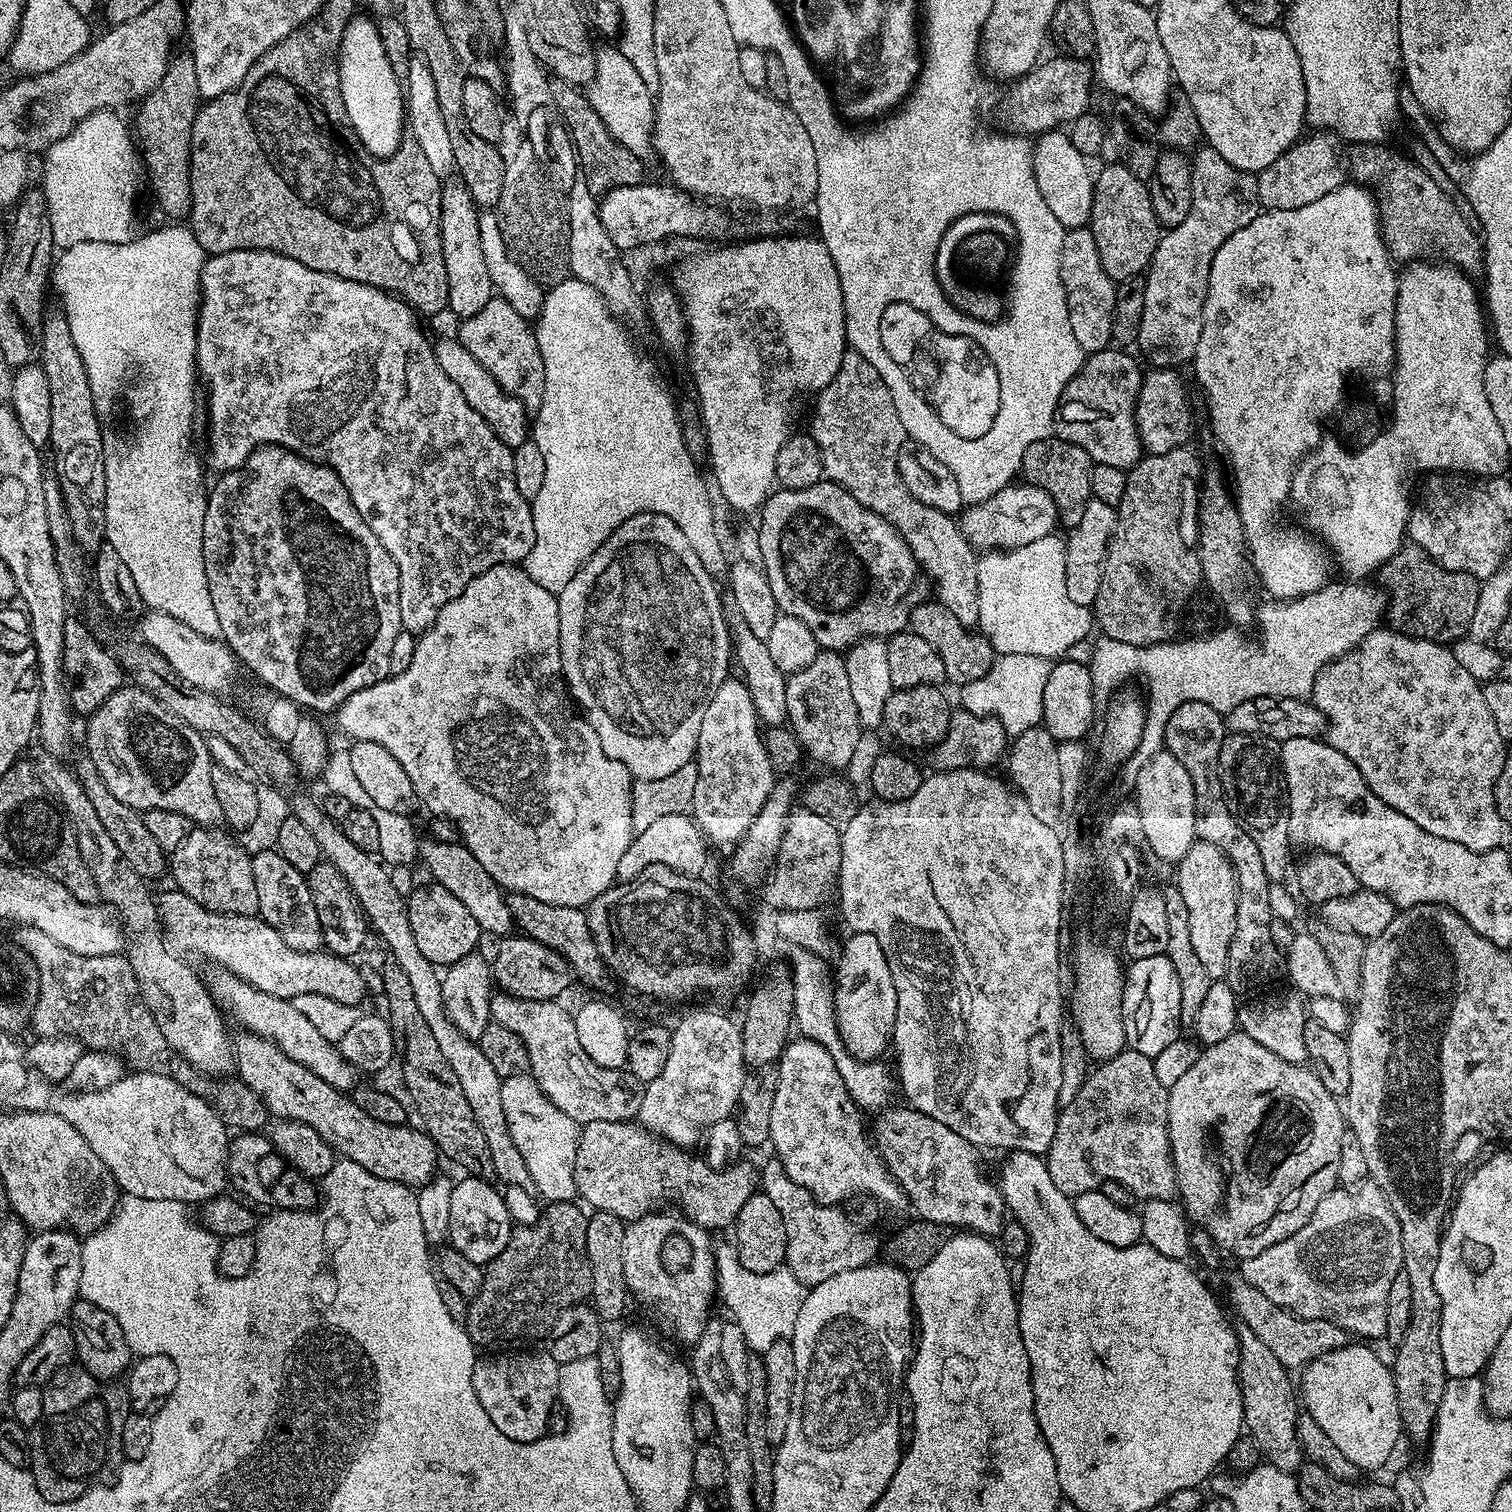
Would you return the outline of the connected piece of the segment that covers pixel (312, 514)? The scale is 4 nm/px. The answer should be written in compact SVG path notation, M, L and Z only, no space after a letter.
M261 444L241 468L225 472L219 479L216 485L211 485L208 494L202 550L206 582L210 586L210 602L214 602L214 611L218 614L220 636L235 653L237 661L243 667L245 664L265 684L265 689L291 700L312 714L335 713L346 702L346 698L350 698L350 694L358 694L358 690L366 690L366 686L387 680L390 675L390 649L394 647L394 638L398 638L402 631L402 610L398 606L400 571L394 558L390 558L386 546L378 542L378 534L374 534L374 530L366 526L362 514L358 514L346 486L342 486L335 470L326 464L317 464L315 460L307 460L288 448Z

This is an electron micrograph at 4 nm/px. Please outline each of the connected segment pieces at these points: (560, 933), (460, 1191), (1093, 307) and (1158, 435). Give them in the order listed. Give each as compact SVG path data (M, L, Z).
M508 892L504 901L510 910L510 918L513 925L518 926L523 935L532 940L542 942L544 946L550 946L572 968L573 977L584 984L589 984L592 988L597 988L597 993L604 994L611 984L614 984L613 977L610 975L607 964L600 956L598 946L590 934L588 925L588 913L584 908L574 906L554 906L550 902L541 902L538 898L524 896L521 892Z
M468 1176L463 1179L457 1179L452 1185L448 1240L451 1247L466 1254L470 1262L487 1266L491 1260L498 1258L498 1254L502 1254L506 1242L510 1242L514 1225L506 1210L501 1189L495 1183L482 1180L479 1176Z
M1091 227L1067 229L1060 255L1060 288L1066 294L1070 310L1070 330L1074 330L1074 338L1085 354L1100 352L1113 343L1116 285L1117 281L1102 270L1102 258L1098 258L1098 246L1094 246Z
M1152 368L1144 372L1144 381L1138 390L1136 425L1143 451L1148 454L1166 454L1185 447L1192 436L1192 404L1181 373L1174 368Z

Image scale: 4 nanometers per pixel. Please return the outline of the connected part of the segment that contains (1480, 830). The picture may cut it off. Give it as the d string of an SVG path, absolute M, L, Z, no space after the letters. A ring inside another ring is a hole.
M1379 626L1372 633L1367 634L1366 638L1358 643L1358 646L1354 646L1348 653L1330 661L1321 669L1313 684L1310 703L1324 715L1326 742L1330 746L1334 746L1334 750L1346 754L1346 758L1350 758L1350 762L1354 762L1354 766L1358 766L1362 778L1368 784L1368 789L1378 798L1382 798L1382 802L1386 806L1406 814L1406 818L1410 818L1410 822L1418 822L1418 826L1422 826L1422 830L1426 830L1426 834L1446 838L1446 842L1458 842L1458 846L1466 846L1466 850L1485 852L1499 848L1505 843L1503 840L1506 825L1496 809L1496 783L1498 774L1502 774L1506 742L1502 738L1502 734L1498 734L1498 726L1494 726L1494 717L1486 706L1481 681L1475 680L1462 667L1462 662L1458 662L1458 658L1454 658L1451 647L1436 644L1433 640L1419 640L1413 636L1396 632L1387 626Z

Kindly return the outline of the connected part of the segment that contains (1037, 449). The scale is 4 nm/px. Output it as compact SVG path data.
M1059 438L1039 440L1026 450L1022 458L1022 476L1027 483L1034 487L1041 487L1050 494L1050 498L1057 504L1059 523L1065 529L1071 530L1082 522L1082 510L1086 510L1089 500L1092 499L1092 487L1090 486L1090 474L1093 462L1082 450L1082 446L1074 446L1070 442Z

